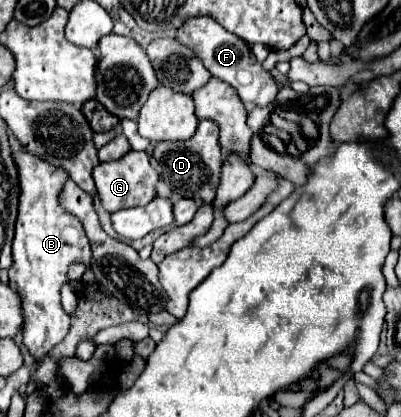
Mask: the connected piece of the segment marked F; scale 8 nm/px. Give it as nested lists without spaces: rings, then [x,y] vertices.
[[[199,16],[199,18],[185,20],[185,24],[177,30],[175,38],[183,46],[193,50],[195,56],[203,62],[203,66],[215,78],[221,78],[227,84],[231,84],[237,90],[237,94],[241,96],[243,104],[247,104],[249,108],[269,104],[275,98],[275,92],[279,90],[279,86],[277,86],[275,78],[267,70],[263,70],[261,64],[255,60],[249,44],[243,42],[241,38],[237,38],[235,34],[227,32],[225,28],[221,28],[221,24],[215,24],[215,20],[211,20],[209,16]]]

